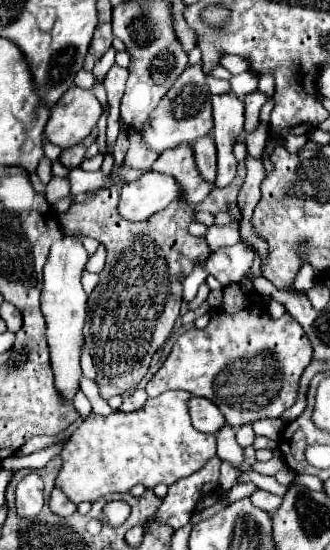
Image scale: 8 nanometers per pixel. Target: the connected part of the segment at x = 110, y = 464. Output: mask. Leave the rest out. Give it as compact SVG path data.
M171 390L149 398L141 410L129 414L89 414L61 450L63 466L55 486L77 506L113 492L129 492L135 484L145 484L147 488L161 482L173 484L203 468L215 456L215 436L193 428L187 410L189 396L183 390Z

